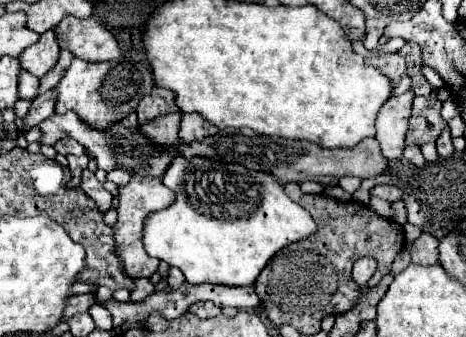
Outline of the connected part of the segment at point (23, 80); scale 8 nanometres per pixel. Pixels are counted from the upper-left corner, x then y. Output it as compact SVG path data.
M29 71L19 73L19 97L21 99L33 99L37 87L39 87L39 79L35 75L31 75Z

